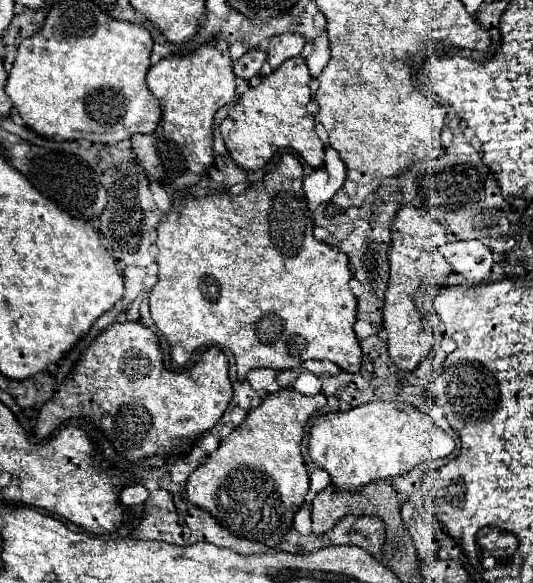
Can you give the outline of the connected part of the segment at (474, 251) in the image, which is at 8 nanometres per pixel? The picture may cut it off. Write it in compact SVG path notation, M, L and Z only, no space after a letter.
M454 241L440 247L452 269L472 283L484 283L492 271L492 251L480 241Z

